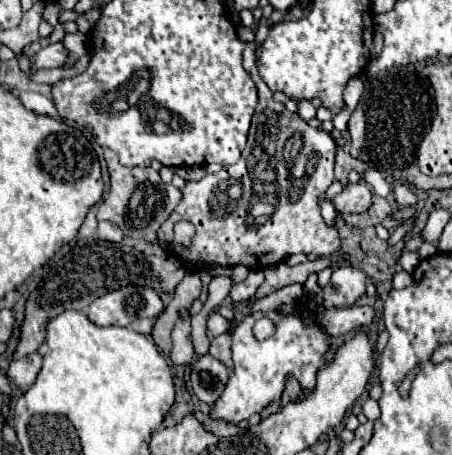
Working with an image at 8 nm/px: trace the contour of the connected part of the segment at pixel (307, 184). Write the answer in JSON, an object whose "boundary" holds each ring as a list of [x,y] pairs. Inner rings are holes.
{"boundary":[[[245,44],[243,50],[243,68],[251,74],[257,92],[259,104],[251,118],[251,128],[247,136],[247,146],[241,158],[221,168],[217,174],[207,174],[199,182],[187,180],[181,188],[181,202],[175,206],[171,216],[157,230],[157,244],[165,242],[167,250],[179,256],[181,264],[187,270],[199,270],[199,266],[211,266],[213,262],[225,268],[233,268],[237,264],[247,266],[249,270],[265,270],[269,266],[279,264],[291,254],[315,254],[329,256],[339,248],[339,234],[335,228],[329,228],[321,218],[319,196],[333,182],[333,162],[335,162],[335,140],[329,132],[319,128],[311,128],[305,120],[301,120],[295,112],[287,112],[281,102],[273,100],[273,92],[261,80],[255,66],[255,44]],[[179,220],[189,220],[195,226],[195,236],[189,246],[181,246],[173,242],[173,224]]]}

